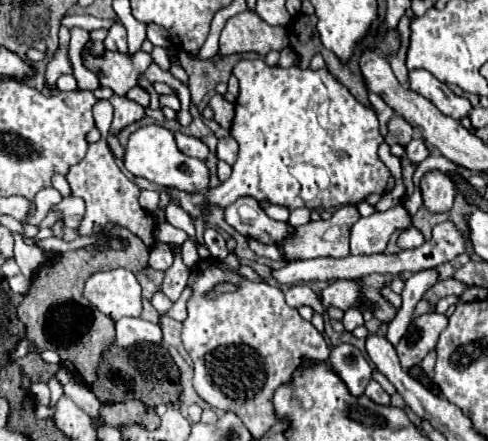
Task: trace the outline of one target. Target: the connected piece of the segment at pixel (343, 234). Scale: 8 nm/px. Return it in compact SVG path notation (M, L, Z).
M347 205L347 207L339 207L333 217L329 221L309 221L307 225L295 227L289 231L289 235L285 239L281 239L279 243L275 243L283 257L287 261L297 261L297 259L315 259L315 257L347 257L349 255L349 235L351 235L351 227L353 223L359 219L359 211L355 205Z

